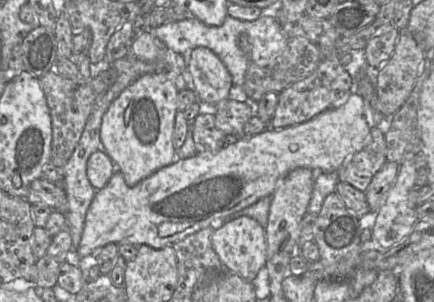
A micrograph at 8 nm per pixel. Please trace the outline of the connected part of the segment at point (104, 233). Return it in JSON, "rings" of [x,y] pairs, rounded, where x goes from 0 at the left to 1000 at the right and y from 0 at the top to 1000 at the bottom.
{"rings":[[[813,305],[795,341],[694,411],[650,427],[620,421],[571,457],[528,457],[528,470],[500,503],[454,507],[429,526],[406,520],[394,546],[366,560],[309,619],[297,619],[279,566],[272,566],[240,623],[221,629],[198,712],[177,841],[184,854],[212,844],[221,825],[251,805],[297,805],[311,815],[334,808],[355,825],[401,811],[433,778],[583,679],[606,652],[629,646],[650,589],[682,556],[779,570],[795,533],[843,477],[853,434],[839,384],[836,321]]]}

